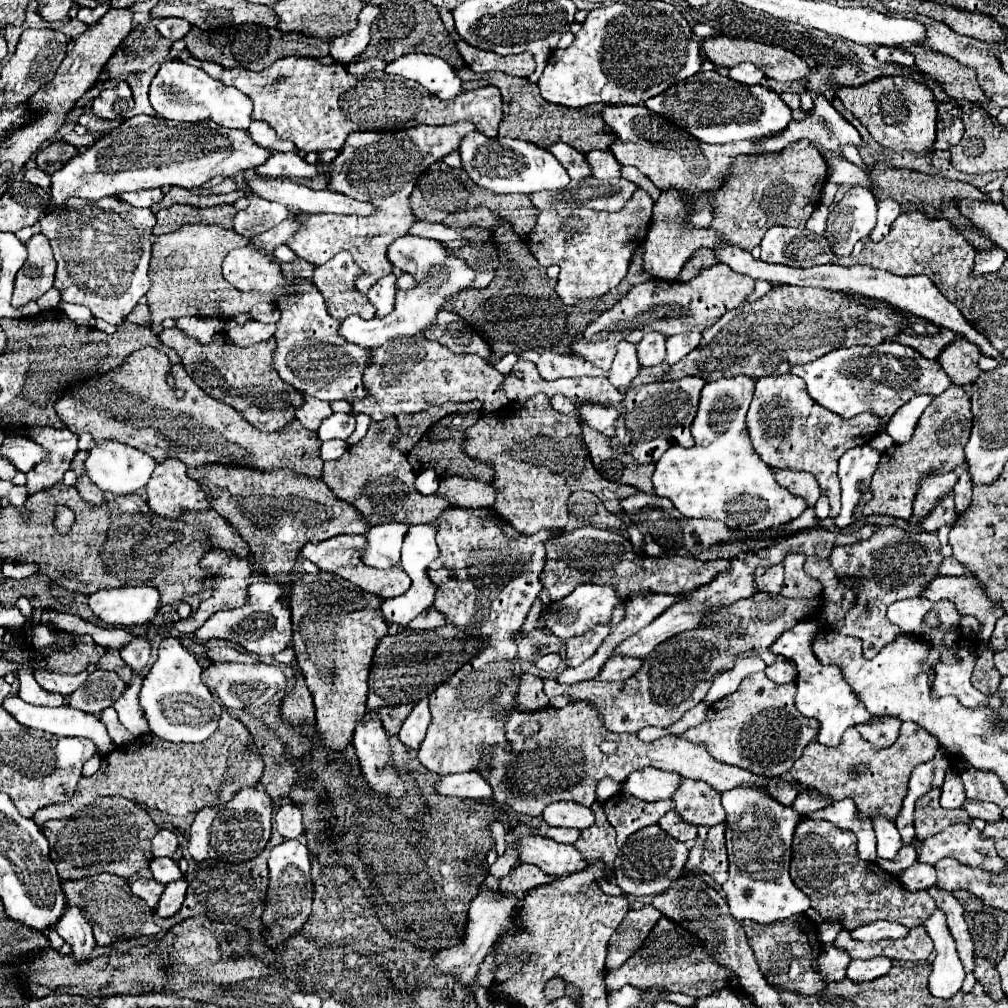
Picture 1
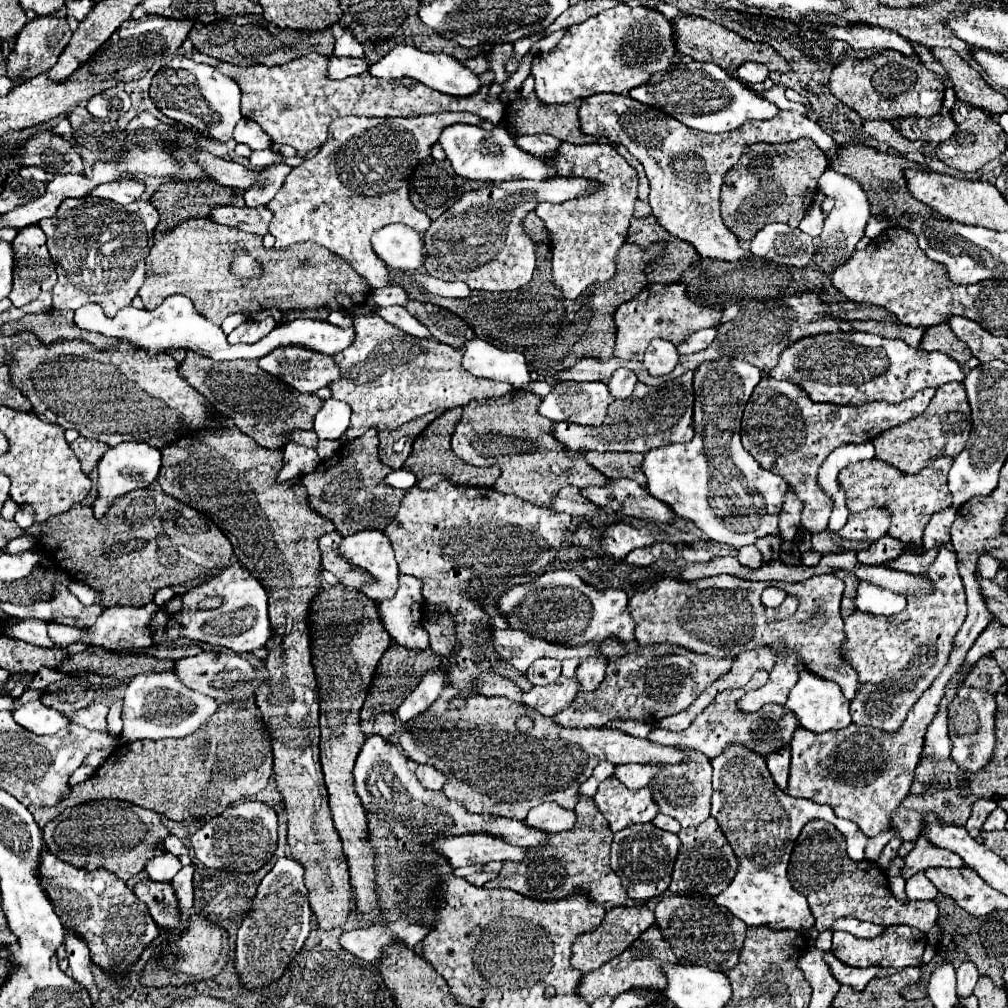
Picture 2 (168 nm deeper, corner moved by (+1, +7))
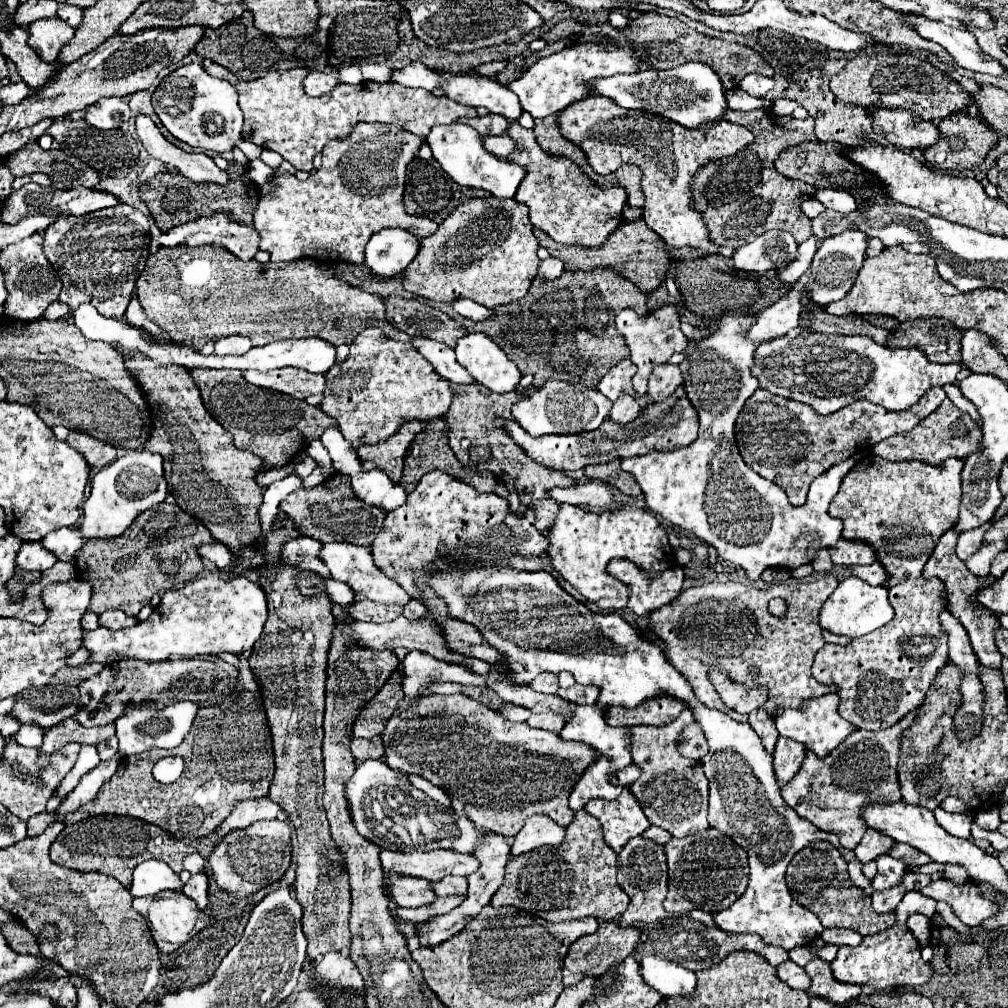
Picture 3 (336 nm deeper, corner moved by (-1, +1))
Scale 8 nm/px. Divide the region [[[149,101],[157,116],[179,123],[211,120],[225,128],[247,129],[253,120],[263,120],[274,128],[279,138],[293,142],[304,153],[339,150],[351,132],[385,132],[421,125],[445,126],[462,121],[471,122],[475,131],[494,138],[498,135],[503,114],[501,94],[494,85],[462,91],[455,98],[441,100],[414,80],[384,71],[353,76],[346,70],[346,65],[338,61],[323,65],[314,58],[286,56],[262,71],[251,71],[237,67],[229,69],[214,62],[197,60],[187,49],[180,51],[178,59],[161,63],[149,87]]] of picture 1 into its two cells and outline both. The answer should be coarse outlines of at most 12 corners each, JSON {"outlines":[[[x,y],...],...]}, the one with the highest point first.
{"outlines":[[[286,56],[262,71],[177,60],[246,94],[304,153],[351,132],[462,121],[494,138],[494,85],[441,100],[384,71]],[[177,59],[149,87],[157,116],[247,129],[246,94]]]}

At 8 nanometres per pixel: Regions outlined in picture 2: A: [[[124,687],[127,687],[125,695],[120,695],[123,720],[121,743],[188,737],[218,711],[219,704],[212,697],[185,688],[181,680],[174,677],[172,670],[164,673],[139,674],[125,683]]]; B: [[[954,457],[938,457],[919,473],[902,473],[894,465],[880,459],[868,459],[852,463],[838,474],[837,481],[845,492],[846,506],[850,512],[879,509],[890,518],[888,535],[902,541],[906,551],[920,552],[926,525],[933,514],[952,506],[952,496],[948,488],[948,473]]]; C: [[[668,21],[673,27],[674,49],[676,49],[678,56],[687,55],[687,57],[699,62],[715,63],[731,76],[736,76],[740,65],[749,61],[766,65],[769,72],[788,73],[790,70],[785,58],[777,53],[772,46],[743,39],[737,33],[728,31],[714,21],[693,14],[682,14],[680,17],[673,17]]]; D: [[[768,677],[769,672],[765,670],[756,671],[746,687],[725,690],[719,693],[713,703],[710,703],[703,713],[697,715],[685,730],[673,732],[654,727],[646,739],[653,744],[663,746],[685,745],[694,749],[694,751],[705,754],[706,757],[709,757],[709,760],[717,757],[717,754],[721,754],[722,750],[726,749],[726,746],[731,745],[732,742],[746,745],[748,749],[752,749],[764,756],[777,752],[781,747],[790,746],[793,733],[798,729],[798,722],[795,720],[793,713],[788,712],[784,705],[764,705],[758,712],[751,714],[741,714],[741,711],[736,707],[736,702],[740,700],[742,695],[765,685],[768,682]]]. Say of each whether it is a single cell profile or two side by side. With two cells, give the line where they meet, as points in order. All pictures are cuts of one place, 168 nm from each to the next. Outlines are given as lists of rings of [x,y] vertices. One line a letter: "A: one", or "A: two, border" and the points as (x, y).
A: one
B: one
C: one
D: one

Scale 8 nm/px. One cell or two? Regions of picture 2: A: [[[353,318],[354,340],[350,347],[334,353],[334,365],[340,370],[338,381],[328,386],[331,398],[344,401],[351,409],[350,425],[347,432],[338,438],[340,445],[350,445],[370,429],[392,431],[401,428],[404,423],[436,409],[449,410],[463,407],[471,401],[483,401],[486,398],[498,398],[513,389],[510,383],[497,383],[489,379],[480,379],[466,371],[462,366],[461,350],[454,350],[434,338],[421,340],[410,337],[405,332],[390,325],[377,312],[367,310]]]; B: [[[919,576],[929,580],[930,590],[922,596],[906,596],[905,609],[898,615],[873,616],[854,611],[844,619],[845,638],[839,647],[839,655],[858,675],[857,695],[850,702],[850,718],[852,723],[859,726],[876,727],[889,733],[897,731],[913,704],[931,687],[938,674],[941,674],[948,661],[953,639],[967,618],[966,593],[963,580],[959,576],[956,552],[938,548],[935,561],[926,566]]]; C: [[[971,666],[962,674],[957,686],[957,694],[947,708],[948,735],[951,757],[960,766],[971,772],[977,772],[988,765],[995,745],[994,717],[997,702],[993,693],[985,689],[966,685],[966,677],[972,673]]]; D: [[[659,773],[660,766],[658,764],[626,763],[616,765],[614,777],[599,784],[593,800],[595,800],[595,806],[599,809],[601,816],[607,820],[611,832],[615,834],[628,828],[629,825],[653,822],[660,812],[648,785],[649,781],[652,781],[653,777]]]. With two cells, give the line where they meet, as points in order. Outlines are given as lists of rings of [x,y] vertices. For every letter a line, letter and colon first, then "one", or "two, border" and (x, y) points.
A: one
B: one
C: one
D: two, border (614, 777), (628, 788), (647, 788)

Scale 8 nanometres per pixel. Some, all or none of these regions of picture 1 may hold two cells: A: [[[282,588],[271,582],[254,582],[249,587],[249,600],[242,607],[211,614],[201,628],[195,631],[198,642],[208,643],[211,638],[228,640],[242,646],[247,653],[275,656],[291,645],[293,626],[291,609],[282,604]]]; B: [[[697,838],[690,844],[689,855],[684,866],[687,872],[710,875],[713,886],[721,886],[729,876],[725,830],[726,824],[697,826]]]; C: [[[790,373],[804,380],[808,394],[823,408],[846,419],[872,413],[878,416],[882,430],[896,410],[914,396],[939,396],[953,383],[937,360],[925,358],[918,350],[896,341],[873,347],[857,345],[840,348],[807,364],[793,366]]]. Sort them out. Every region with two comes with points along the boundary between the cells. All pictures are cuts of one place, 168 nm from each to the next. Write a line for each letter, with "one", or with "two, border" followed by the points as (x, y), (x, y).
A: one
B: one
C: one

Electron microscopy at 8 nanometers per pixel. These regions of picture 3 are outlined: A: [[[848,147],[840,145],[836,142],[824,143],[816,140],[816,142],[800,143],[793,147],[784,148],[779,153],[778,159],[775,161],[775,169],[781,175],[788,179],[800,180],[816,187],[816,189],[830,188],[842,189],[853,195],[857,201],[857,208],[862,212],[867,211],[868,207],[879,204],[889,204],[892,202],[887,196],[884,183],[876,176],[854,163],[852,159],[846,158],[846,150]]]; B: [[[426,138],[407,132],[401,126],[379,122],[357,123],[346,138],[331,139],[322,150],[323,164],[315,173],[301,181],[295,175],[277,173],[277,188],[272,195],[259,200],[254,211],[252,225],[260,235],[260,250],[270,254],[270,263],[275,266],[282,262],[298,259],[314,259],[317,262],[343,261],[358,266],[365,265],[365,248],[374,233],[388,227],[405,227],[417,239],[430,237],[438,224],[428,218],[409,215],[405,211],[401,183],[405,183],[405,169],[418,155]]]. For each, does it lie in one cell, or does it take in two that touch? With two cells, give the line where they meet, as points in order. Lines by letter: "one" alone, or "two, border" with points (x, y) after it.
A: one
B: one

